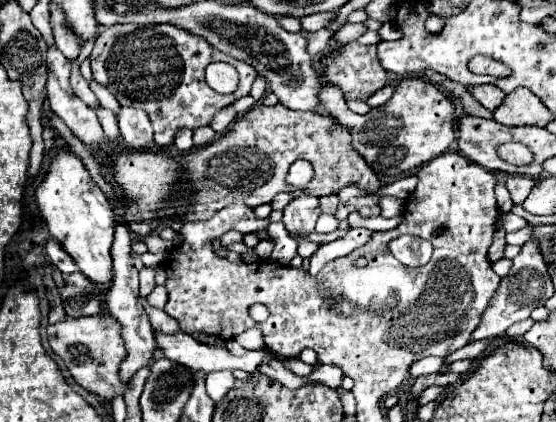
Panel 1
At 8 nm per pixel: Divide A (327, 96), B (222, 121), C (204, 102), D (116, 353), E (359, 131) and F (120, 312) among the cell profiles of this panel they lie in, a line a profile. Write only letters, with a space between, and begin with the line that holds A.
A E
B
C
D
F

